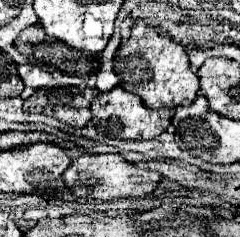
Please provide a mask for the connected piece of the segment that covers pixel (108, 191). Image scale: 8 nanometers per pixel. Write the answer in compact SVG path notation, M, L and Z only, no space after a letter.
M85 153L81 157L75 157L71 167L63 175L67 187L73 189L75 197L93 197L93 199L117 199L117 197L145 197L153 193L159 183L161 183L161 173L151 171L151 169L141 169L129 161L125 161L119 153L109 153L109 155L95 155L95 153Z

